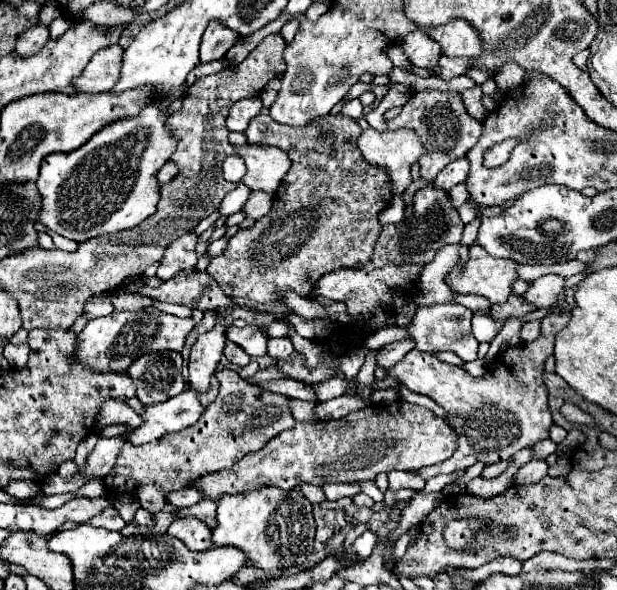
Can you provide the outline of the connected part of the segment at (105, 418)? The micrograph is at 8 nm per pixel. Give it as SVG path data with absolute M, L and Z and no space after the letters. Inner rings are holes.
M108 400L108 402L104 402L102 412L98 416L98 430L106 428L110 424L126 424L130 428L138 428L142 424L142 418L126 402Z

